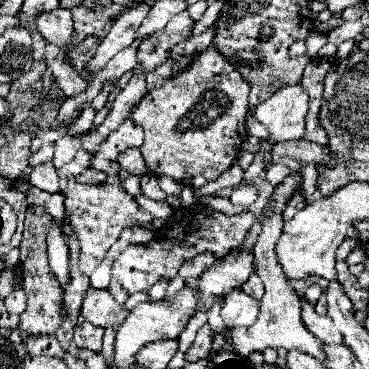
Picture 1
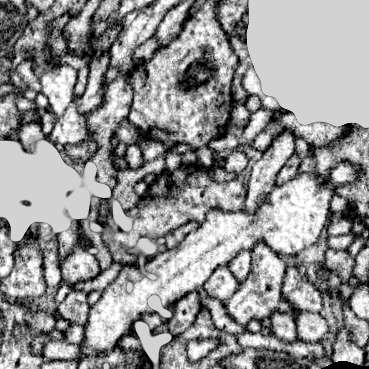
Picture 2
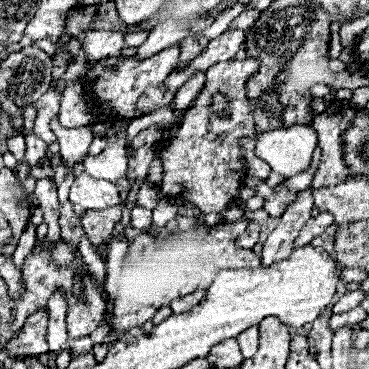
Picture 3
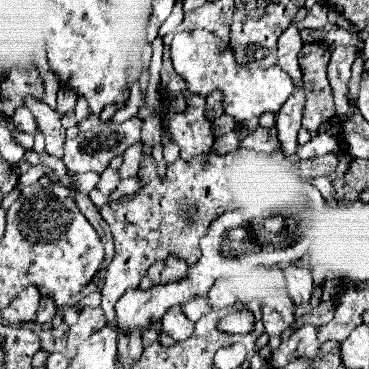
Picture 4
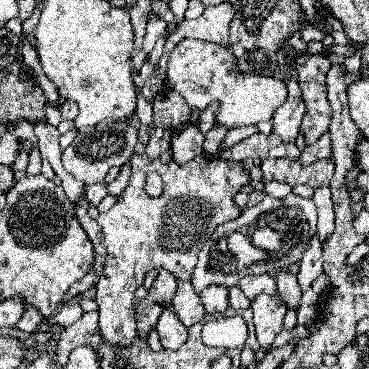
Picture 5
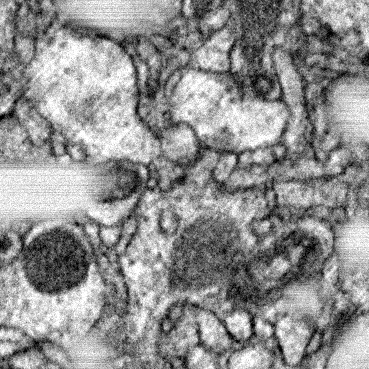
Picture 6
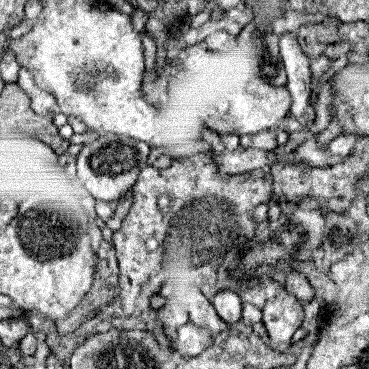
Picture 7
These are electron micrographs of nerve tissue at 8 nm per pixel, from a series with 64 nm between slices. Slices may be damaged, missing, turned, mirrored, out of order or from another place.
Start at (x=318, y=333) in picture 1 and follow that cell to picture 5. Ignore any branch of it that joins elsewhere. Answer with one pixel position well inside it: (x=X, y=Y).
(x=288, y=288)

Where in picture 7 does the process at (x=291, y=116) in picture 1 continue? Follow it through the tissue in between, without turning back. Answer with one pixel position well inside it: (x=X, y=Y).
(x=229, y=99)

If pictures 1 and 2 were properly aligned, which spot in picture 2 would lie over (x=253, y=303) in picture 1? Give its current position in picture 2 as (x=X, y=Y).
(x=239, y=273)

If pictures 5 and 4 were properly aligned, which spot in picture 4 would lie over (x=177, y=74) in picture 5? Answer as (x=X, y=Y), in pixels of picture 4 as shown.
(x=179, y=67)

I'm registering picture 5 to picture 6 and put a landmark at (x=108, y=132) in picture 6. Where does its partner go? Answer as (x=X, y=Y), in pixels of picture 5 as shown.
(x=101, y=94)

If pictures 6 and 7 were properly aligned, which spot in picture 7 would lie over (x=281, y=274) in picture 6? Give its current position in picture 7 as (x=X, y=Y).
(x=274, y=260)

